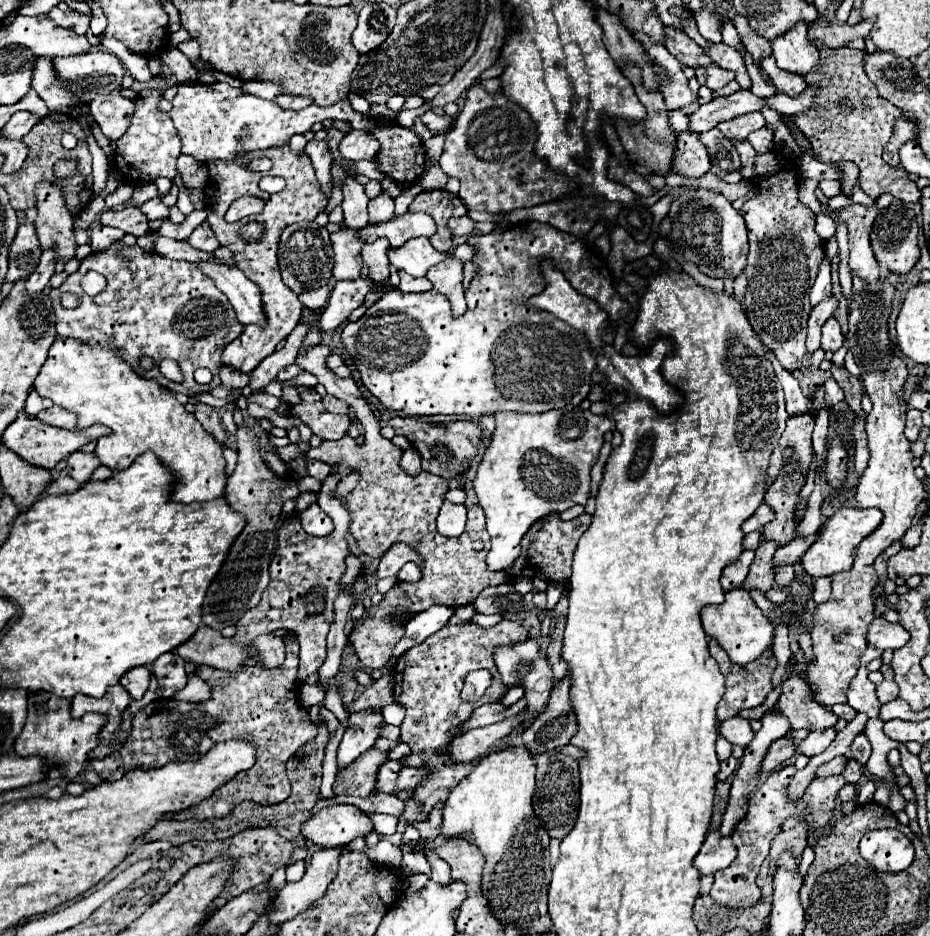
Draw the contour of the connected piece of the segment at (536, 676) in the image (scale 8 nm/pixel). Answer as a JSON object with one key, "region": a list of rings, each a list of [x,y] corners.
{"region":[[[526,640],[512,648],[498,648],[496,666],[504,684],[524,686],[528,712],[532,716],[542,712],[552,690],[552,670],[540,652],[540,644],[536,640]]]}

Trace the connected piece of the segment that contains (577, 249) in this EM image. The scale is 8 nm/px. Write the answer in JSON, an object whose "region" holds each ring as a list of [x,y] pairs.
{"region":[[[542,222],[512,226],[506,232],[470,234],[466,242],[478,246],[478,272],[466,290],[468,310],[462,316],[452,318],[448,300],[436,290],[422,294],[402,294],[400,290],[392,290],[376,300],[362,318],[344,326],[342,344],[356,364],[366,390],[388,410],[400,410],[406,416],[458,414],[478,418],[502,410],[538,414],[568,404],[578,406],[590,392],[590,376],[596,366],[594,356],[588,356],[588,340],[552,314],[538,308],[526,308],[524,300],[544,290],[546,282],[540,276],[538,264],[542,258],[550,258],[574,288],[584,296],[594,298],[600,308],[610,314],[610,320],[618,320],[620,314],[624,316],[628,312],[628,304],[614,290],[604,262],[576,236],[554,230],[554,226]]]}

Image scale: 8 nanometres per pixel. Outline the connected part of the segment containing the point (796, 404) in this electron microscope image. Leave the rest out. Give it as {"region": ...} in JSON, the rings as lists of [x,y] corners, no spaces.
{"region":[[[768,351],[765,353],[765,357],[774,364],[774,372],[782,384],[782,390],[786,394],[786,410],[790,416],[794,414],[804,414],[804,412],[810,412],[812,410],[812,400],[802,392],[798,380],[784,368],[780,368],[778,360],[774,358],[774,353]]]}

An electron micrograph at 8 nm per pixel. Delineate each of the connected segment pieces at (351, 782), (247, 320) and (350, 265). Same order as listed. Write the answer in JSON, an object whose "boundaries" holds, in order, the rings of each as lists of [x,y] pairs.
{"boundaries":[[[[376,748],[364,752],[360,760],[352,762],[352,768],[342,768],[338,772],[334,782],[334,794],[368,798],[376,782],[376,768],[380,768],[384,760],[386,760],[386,752],[380,752]]],[[[202,260],[196,262],[196,268],[210,276],[216,284],[218,290],[222,290],[232,308],[236,310],[238,320],[246,324],[256,324],[256,326],[266,326],[266,312],[262,304],[262,292],[258,284],[248,280],[238,266],[228,266],[224,262],[214,262],[214,260]]],[[[344,228],[330,236],[334,246],[334,280],[356,280],[362,270],[362,240],[350,228]]]]}

